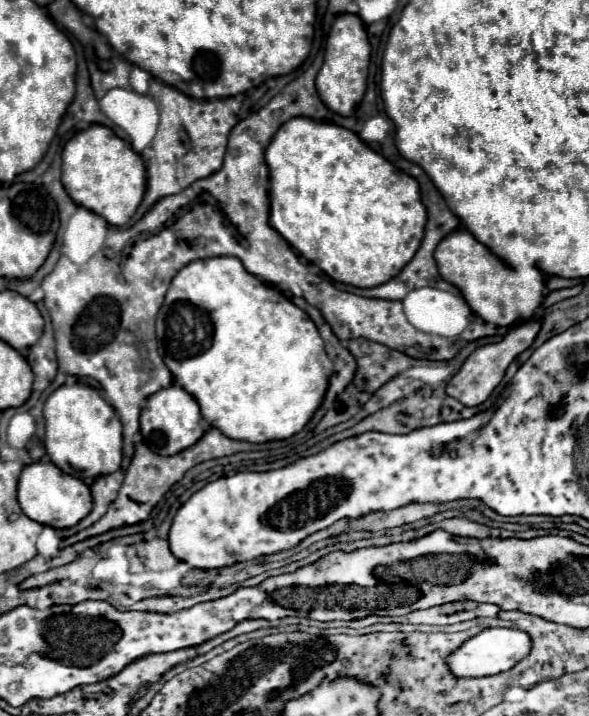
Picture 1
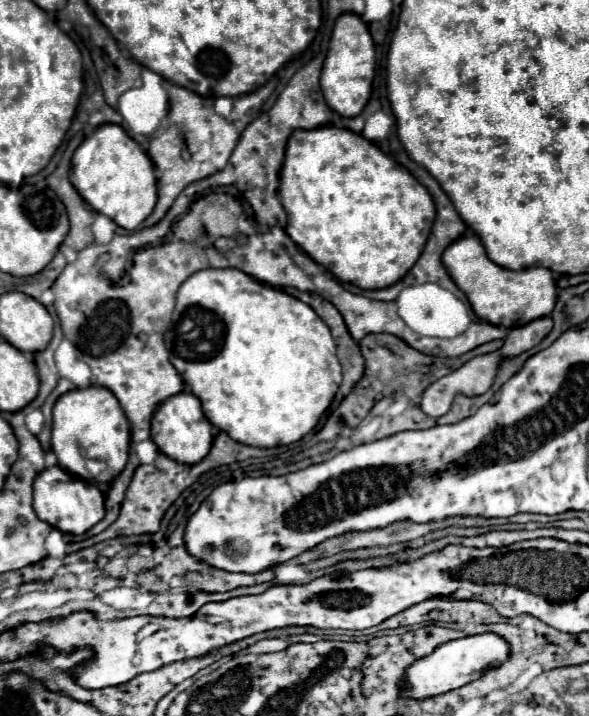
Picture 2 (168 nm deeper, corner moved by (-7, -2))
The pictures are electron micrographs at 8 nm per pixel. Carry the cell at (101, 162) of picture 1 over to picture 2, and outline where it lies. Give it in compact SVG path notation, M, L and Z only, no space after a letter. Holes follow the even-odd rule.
M118 124L96 128L94 134L76 148L72 156L70 182L96 212L106 214L126 230L134 230L142 224L152 214L158 200L152 160Z

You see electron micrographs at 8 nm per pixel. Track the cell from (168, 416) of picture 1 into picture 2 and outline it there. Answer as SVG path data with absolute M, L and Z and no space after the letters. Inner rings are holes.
M190 392L174 394L166 402L162 402L152 418L152 442L158 446L162 454L180 464L200 462L210 450L212 438L214 438L214 426L204 418L200 400Z

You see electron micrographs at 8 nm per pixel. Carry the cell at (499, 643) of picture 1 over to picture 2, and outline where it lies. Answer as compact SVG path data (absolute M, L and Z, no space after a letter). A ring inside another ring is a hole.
M488 632L488 634L450 640L440 644L432 654L412 662L404 670L402 680L398 682L398 690L402 698L410 698L410 700L424 700L430 696L438 696L480 678L484 670L490 670L492 666L500 666L504 658L508 658L508 642L496 634Z

